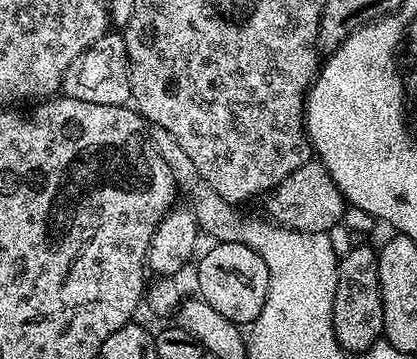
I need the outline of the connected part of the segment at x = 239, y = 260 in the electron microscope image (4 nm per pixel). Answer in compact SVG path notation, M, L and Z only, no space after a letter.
M227 238L219 243L223 244L213 245L204 256L202 253L198 257L198 295L205 302L209 302L213 310L229 318L229 322L250 326L261 314L265 306L265 298L269 294L269 266L265 266L265 258L254 252L250 244L234 238Z

